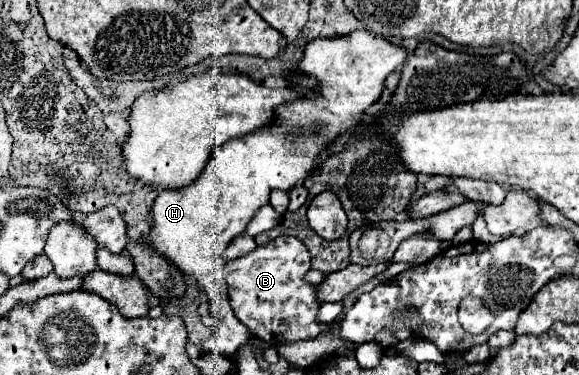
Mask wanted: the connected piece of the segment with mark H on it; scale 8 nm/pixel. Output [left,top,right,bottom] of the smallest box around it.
[141,30,405,356]

